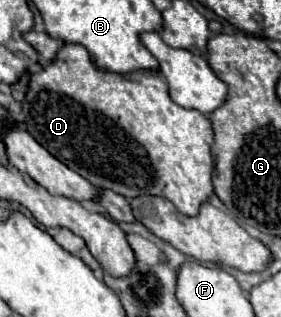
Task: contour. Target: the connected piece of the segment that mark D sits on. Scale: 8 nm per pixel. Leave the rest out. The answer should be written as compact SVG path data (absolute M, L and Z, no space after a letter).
M64 44L64 48L58 52L56 60L42 70L42 74L32 74L30 76L30 90L26 94L26 100L22 102L24 110L24 126L26 130L32 134L32 138L44 146L54 158L58 158L62 164L66 164L68 168L72 168L74 172L78 172L80 176L84 176L92 186L96 188L104 188L104 190L114 190L116 194L132 200L138 196L162 196L166 200L170 200L182 214L186 216L196 216L200 206L204 202L208 202L208 198L214 194L214 186L212 186L212 172L214 172L214 160L212 160L212 142L214 142L214 130L212 130L212 122L208 120L206 114L198 112L198 110L186 110L182 106L178 106L170 94L168 94L168 84L164 80L164 76L160 76L158 72L152 70L140 70L134 74L114 74L114 72L106 72L100 70L98 66L94 66L88 50L80 44Z

